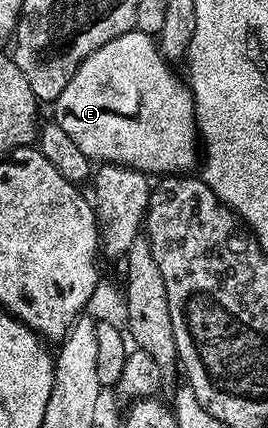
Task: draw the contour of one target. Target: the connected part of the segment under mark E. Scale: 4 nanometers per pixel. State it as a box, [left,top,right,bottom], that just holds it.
[53,30,201,176]

